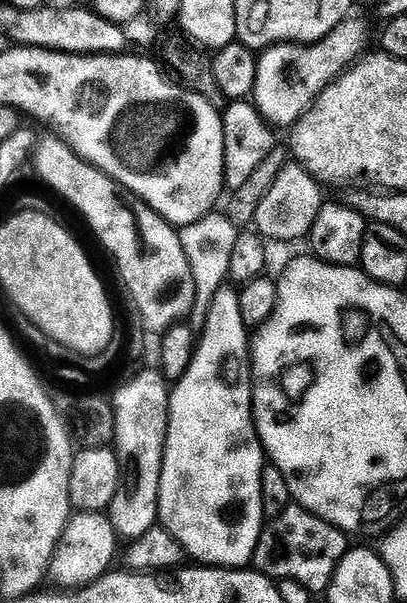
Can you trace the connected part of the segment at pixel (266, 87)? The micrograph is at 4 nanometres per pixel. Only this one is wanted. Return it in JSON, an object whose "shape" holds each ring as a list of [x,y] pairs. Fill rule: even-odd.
{"shape":[[[347,17],[318,43],[279,43],[276,47],[267,47],[261,52],[256,69],[256,85],[252,96],[254,106],[263,119],[275,128],[293,128],[317,103],[324,88],[358,62],[365,41],[366,35],[361,25]]]}

